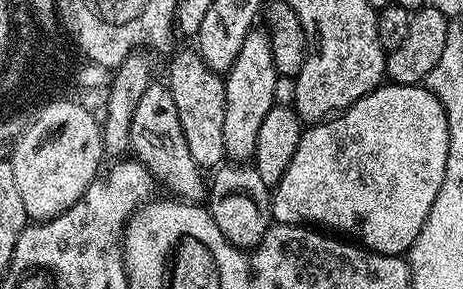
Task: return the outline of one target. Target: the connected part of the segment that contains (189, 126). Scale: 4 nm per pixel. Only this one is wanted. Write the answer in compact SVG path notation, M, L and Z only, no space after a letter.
M198 49L179 50L171 58L167 66L167 78L165 85L171 89L173 104L177 106L177 120L181 124L181 132L185 134L185 144L189 146L189 152L193 160L201 168L215 168L225 158L225 78L216 73L205 64L205 60L199 54Z

